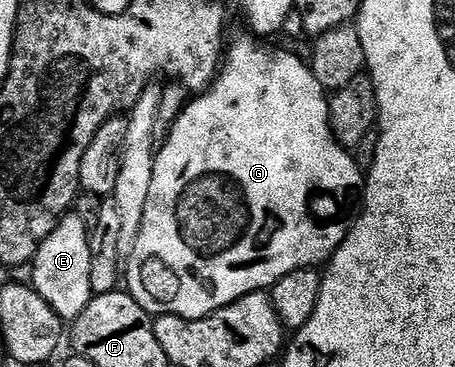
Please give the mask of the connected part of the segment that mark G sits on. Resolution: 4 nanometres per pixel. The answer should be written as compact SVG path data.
M246 34L240 40L230 41L225 59L215 83L206 92L196 95L177 118L169 138L156 151L153 166L153 182L149 185L149 202L145 202L145 218L141 222L141 234L137 234L137 246L133 246L133 258L125 262L125 288L146 312L156 316L180 316L196 320L219 308L229 306L237 298L250 292L270 290L278 280L293 270L319 268L327 261L349 234L355 217L361 211L365 176L359 173L359 164L352 153L342 148L331 132L328 93L317 82L306 59L294 56L283 48L266 48L254 35Z

